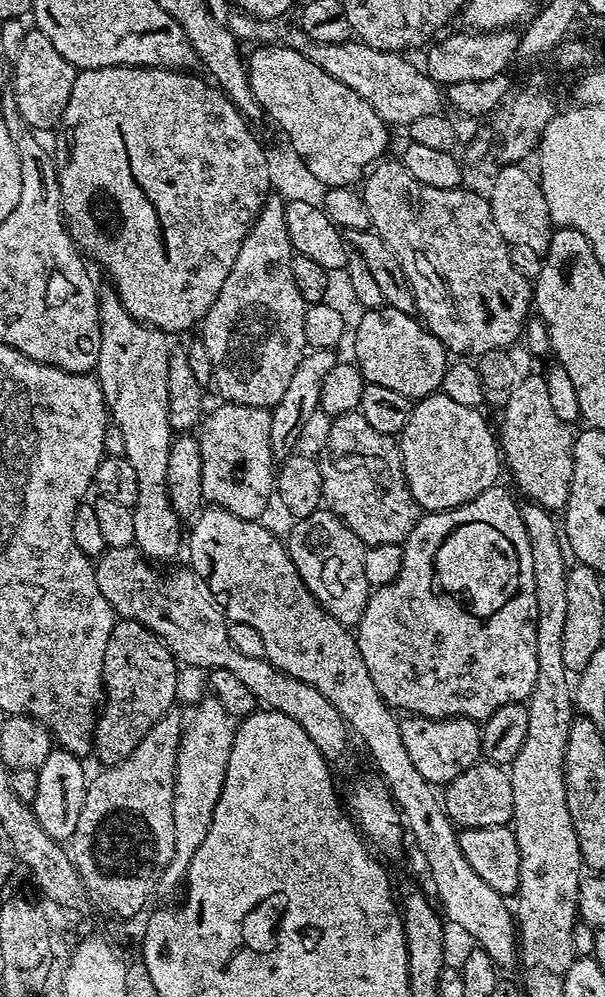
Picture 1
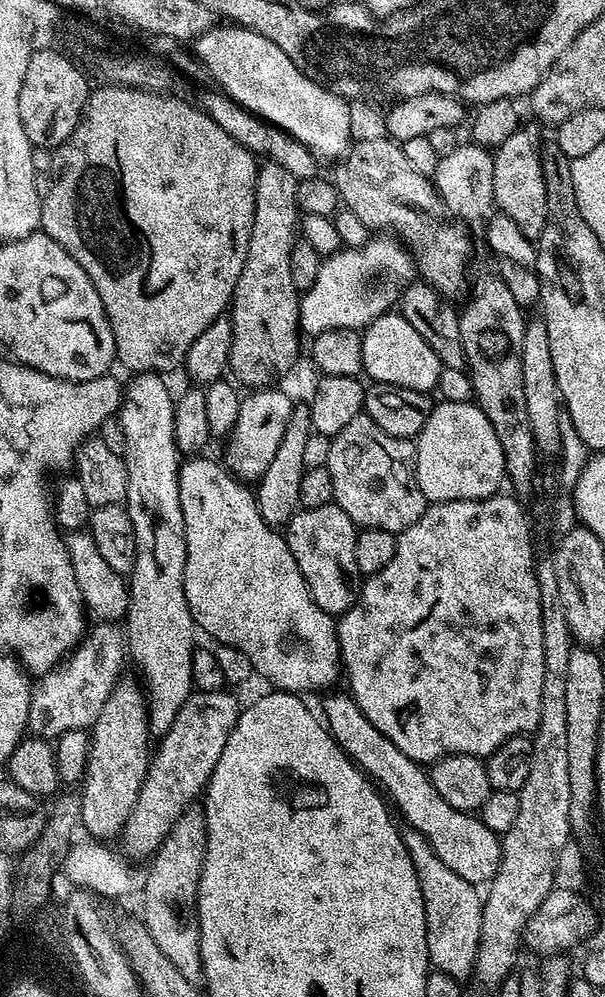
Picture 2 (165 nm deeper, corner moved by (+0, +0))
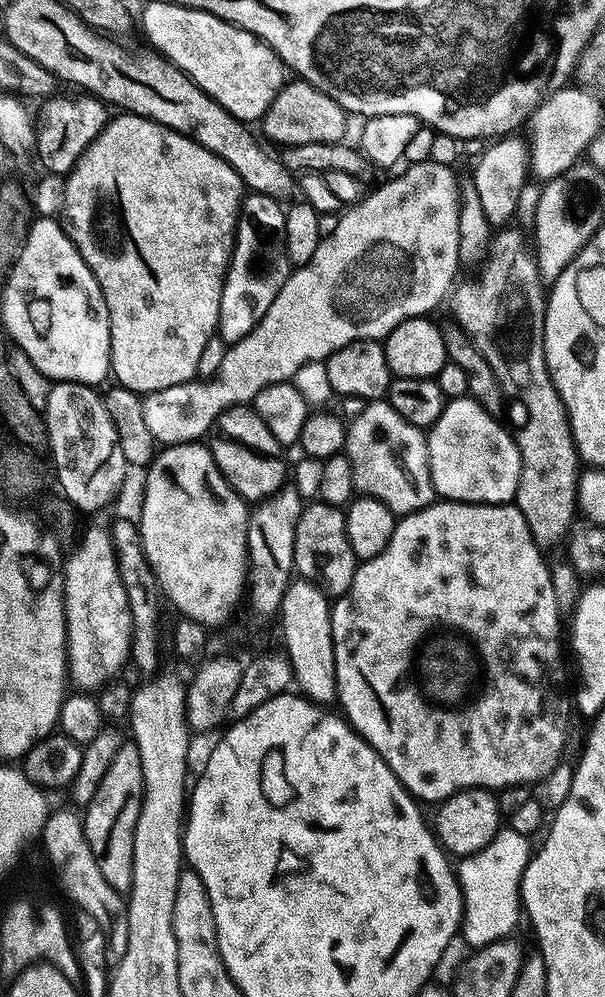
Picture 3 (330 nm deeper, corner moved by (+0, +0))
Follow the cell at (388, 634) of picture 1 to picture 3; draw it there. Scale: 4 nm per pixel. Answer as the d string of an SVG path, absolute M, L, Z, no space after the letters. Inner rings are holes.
M441 499L420 512L401 515L386 550L363 561L356 569L346 599L337 599L331 605L339 707L344 707L342 712L348 723L383 758L404 789L417 801L439 802L463 788L501 790L512 785L532 786L535 780L544 780L555 770L568 740L568 711L573 711L574 704L570 699L570 688L568 692L568 676L564 673L564 656L560 653L562 617L558 602L554 602L552 570L544 556L515 503L463 504L460 500Z

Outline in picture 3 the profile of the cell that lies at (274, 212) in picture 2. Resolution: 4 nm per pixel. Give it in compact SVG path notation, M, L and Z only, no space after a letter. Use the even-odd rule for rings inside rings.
M299 78L285 83L280 93L270 102L266 114L262 118L264 132L279 146L295 146L298 144L309 144L310 142L337 143L340 131L344 128L346 113L343 108L338 107L329 96L322 94L314 86L310 86L305 80Z

